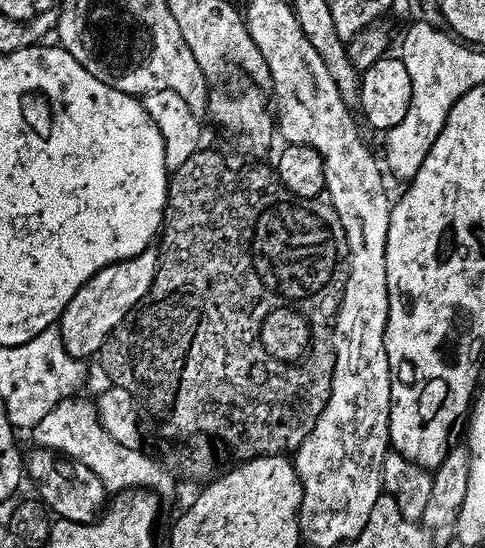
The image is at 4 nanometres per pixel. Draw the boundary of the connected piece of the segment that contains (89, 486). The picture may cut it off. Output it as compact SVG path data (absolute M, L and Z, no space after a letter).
M36 446L36 451L25 455L25 475L35 482L38 498L47 506L52 516L68 519L74 523L93 523L105 510L109 492L103 487L102 479L87 465L64 454Z

